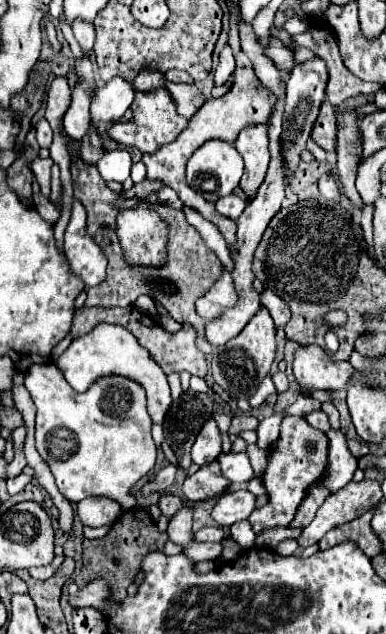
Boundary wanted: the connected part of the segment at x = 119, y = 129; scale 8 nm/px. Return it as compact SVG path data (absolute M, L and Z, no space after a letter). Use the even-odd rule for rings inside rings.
M161 87L161 89L153 89L153 91L135 91L133 121L115 123L111 131L119 143L137 147L141 153L153 153L153 151L161 149L163 145L175 141L175 137L181 131L185 131L187 125L189 125L189 119L185 119L177 113L173 97L169 97L169 91L165 87Z

